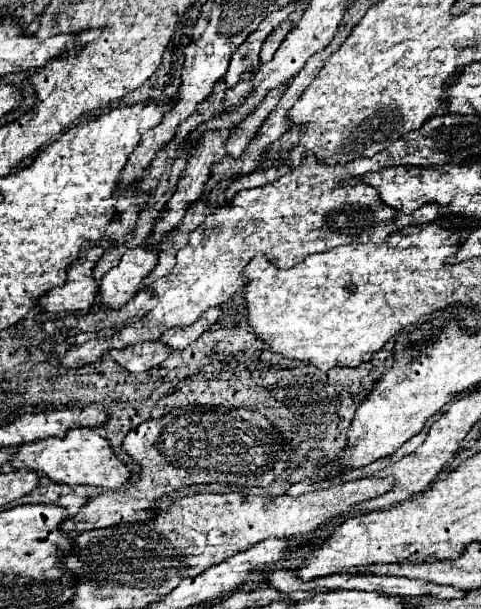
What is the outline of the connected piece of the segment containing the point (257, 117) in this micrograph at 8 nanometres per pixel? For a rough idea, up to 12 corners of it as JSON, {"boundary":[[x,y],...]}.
{"boundary":[[288,84],[274,88],[232,132],[226,150],[234,158],[256,136],[262,122],[276,108]]}

